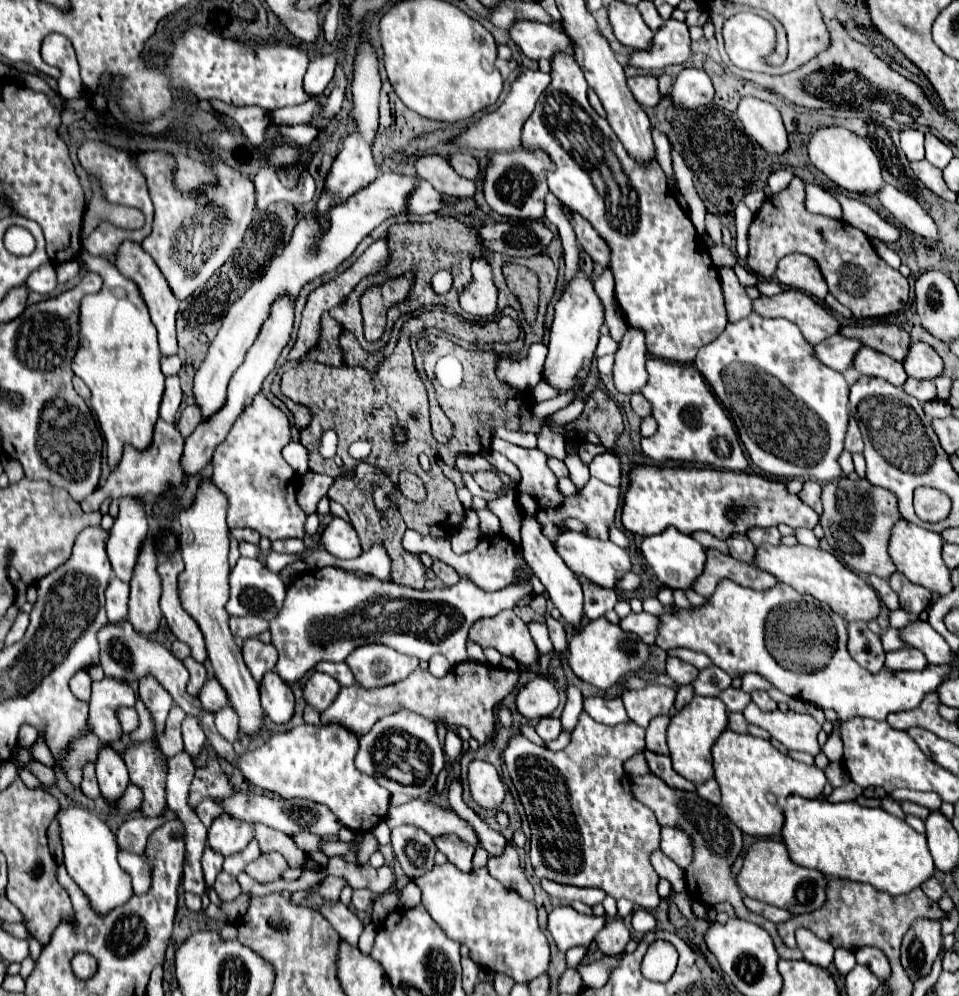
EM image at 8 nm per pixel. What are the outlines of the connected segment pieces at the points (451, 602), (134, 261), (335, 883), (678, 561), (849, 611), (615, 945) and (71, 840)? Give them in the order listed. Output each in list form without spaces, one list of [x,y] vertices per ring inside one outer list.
[[[335,566],[307,570],[289,584],[283,612],[269,620],[271,642],[279,652],[275,672],[285,684],[293,684],[319,662],[343,662],[357,646],[371,642],[387,644],[419,660],[443,654],[455,666],[467,660],[463,642],[467,642],[471,624],[483,616],[513,608],[532,589],[527,584],[485,592],[469,584],[469,580],[459,580],[459,584],[449,588],[415,590],[375,576],[357,578]]]
[[[123,242],[121,248],[117,250],[117,256],[115,256],[115,266],[117,270],[133,280],[149,308],[149,316],[151,316],[151,322],[155,324],[157,332],[159,332],[159,350],[161,350],[161,356],[173,356],[177,354],[177,340],[175,340],[175,314],[177,314],[177,298],[173,296],[167,280],[161,276],[161,270],[157,268],[157,264],[153,262],[153,258],[143,252],[143,248],[139,244],[133,244],[133,242]]]
[[[327,876],[323,882],[321,882],[321,888],[319,888],[319,894],[327,900],[327,902],[337,902],[339,900],[339,894],[341,890],[347,886],[347,882],[343,878],[337,878],[337,876]]]
[[[667,528],[661,534],[647,536],[641,542],[641,554],[643,554],[645,562],[649,564],[649,568],[653,570],[653,574],[657,576],[657,580],[663,586],[669,586],[669,588],[689,590],[693,580],[703,572],[703,566],[705,566],[705,550],[703,550],[703,546],[697,544],[697,540],[693,540],[691,536],[679,532],[677,528]]]
[[[761,544],[761,548],[755,550],[753,564],[765,572],[771,572],[779,582],[793,586],[797,592],[811,594],[819,602],[829,604],[831,610],[841,614],[847,622],[875,620],[881,610],[877,592],[873,592],[873,588],[863,578],[859,578],[853,570],[843,566],[843,562],[839,562],[831,552],[825,552],[821,548],[805,548],[801,544],[795,546]]]
[[[621,918],[611,920],[611,922],[595,936],[597,948],[599,948],[599,952],[603,952],[605,956],[617,956],[617,954],[625,952],[625,946],[627,946],[629,940],[631,940],[629,930],[625,928],[625,924],[623,924]]]
[[[81,806],[61,810],[57,812],[55,818],[61,824],[61,840],[63,840],[63,850],[65,850],[67,872],[71,880],[87,896],[91,908],[95,908],[97,914],[105,916],[113,908],[127,904],[133,896],[131,876],[117,862],[117,842],[115,842],[113,832],[107,828],[107,824]]]

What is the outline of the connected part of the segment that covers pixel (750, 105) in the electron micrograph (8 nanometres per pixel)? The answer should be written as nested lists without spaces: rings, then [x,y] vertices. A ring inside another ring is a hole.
[[[743,96],[737,106],[737,116],[747,134],[751,134],[765,152],[781,154],[787,150],[787,132],[781,114],[773,104],[753,96]]]

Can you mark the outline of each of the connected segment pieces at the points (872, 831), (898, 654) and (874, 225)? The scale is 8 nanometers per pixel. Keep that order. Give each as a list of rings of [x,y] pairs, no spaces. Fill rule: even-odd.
[[[791,794],[783,804],[783,842],[789,848],[789,858],[795,864],[805,868],[819,870],[829,878],[845,878],[853,882],[867,882],[879,892],[887,892],[891,896],[907,894],[913,888],[921,886],[933,872],[933,858],[927,850],[927,838],[917,834],[905,820],[899,820],[885,812],[883,808],[867,808],[857,802],[827,802],[827,800],[809,800],[797,794]]]
[[[901,648],[901,650],[889,652],[885,656],[885,668],[893,670],[893,672],[921,670],[921,668],[927,668],[927,660],[925,660],[923,652],[917,648]]]
[[[829,190],[829,194],[833,194],[833,198],[841,204],[841,210],[843,210],[843,222],[859,228],[861,232],[865,232],[867,236],[873,236],[873,238],[879,238],[883,242],[895,242],[899,238],[899,230],[885,222],[883,218],[879,218],[879,214],[875,210],[871,210],[867,204],[859,202],[859,200],[853,200],[837,190]]]

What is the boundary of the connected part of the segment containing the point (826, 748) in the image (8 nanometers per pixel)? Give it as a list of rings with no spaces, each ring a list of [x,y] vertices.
[[[841,721],[833,722],[832,735],[828,737],[826,743],[822,747],[823,753],[830,761],[840,761],[843,757],[843,743],[839,734],[839,726]]]

